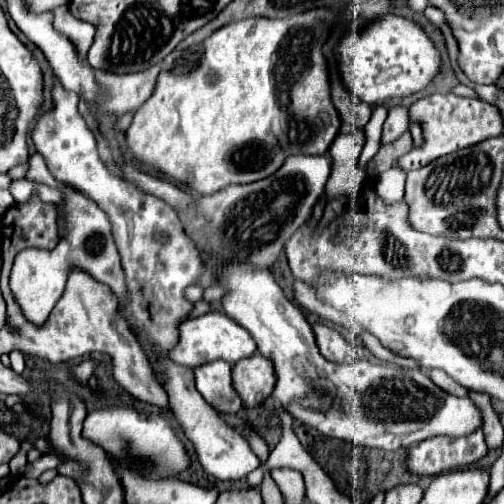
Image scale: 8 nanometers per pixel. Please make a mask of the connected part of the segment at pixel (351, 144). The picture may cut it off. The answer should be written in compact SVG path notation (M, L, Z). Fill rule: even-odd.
M354 130L350 134L338 134L328 148L332 160L332 172L326 182L326 196L334 198L340 194L356 196L366 182L366 172L356 168L360 152L364 148L364 130Z

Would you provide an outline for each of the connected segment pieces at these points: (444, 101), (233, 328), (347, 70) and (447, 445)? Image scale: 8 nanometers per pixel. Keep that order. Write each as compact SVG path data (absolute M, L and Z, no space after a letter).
M432 94L416 100L410 106L410 120L416 120L422 126L424 146L420 150L410 150L398 160L398 166L404 168L406 172L422 168L450 152L478 144L484 138L494 138L502 134L502 118L496 106L478 98L460 98L456 94Z
M208 312L204 316L190 318L180 326L180 340L178 340L176 348L172 350L170 358L174 362L178 362L180 366L196 368L200 364L208 364L218 358L222 358L230 364L236 364L238 360L248 358L254 352L256 352L256 342L236 320L228 318L228 314L224 314L224 312Z
M394 14L382 16L380 20L370 24L362 34L348 34L340 42L338 54L342 60L340 68L346 84L360 100L368 104L418 94L432 84L432 80L442 68L440 50L428 38L424 28L418 26L414 20L400 18Z
M474 430L464 438L428 438L416 444L408 456L408 470L418 474L440 474L446 470L470 468L488 452L482 430Z

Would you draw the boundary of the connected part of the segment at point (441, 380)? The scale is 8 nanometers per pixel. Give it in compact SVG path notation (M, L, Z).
M430 370L428 376L432 378L432 382L434 382L436 386L440 386L442 390L446 390L446 392L450 392L450 394L454 394L454 396L466 396L466 392L468 392L464 386L460 386L460 384L454 382L448 374L444 374L444 370Z

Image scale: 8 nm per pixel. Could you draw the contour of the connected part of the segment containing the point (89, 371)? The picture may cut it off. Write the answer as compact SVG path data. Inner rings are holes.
M86 358L82 364L78 364L78 366L74 368L74 376L76 376L82 384L86 384L86 382L88 382L88 378L94 374L96 366L98 366L98 362L96 362L96 360Z

